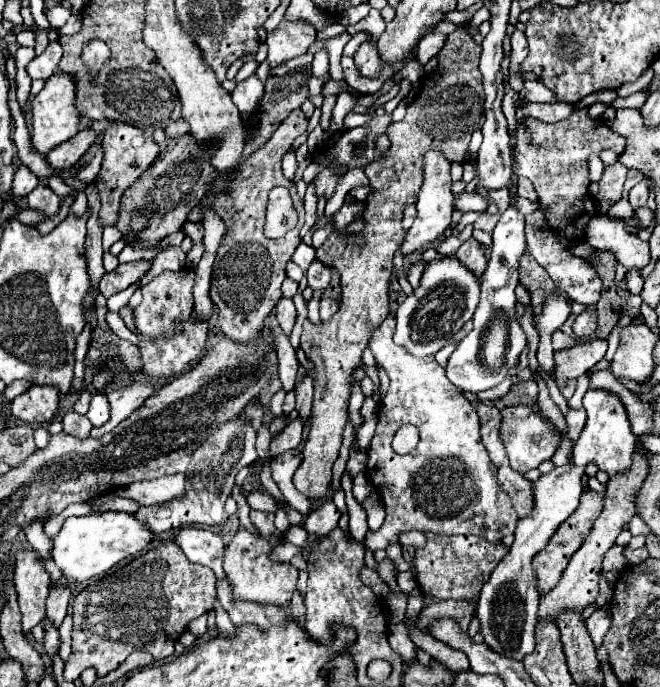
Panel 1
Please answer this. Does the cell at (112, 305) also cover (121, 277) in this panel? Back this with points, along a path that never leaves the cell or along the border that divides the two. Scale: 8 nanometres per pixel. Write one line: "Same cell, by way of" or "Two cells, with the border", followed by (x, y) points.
Two cells, with the border (107, 299), (113, 296), (114, 294), (127, 289), (131, 285), (134, 285), (136, 282), (141, 281)

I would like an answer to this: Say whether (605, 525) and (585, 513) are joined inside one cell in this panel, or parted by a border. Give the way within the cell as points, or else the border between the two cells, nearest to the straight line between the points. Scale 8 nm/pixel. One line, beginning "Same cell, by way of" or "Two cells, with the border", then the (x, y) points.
Two cells, with the border (555, 588), (566, 571), (572, 556), (580, 549), (586, 536), (592, 530), (594, 522), (603, 512), (603, 494)

